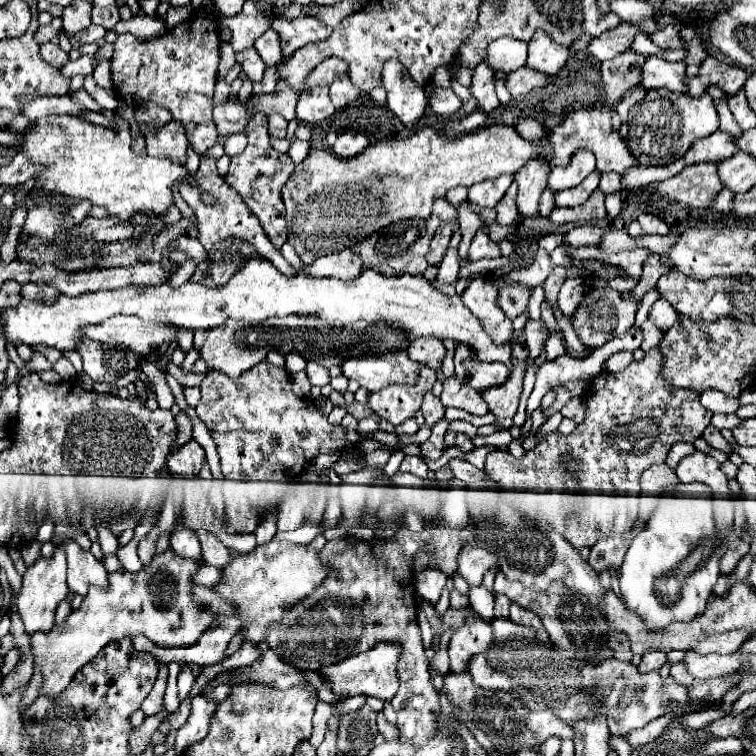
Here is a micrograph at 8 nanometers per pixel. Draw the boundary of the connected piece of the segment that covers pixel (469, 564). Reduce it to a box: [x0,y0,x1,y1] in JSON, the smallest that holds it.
[458,545,498,585]

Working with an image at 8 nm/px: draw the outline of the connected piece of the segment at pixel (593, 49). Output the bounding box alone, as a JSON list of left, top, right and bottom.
[586,23,638,61]

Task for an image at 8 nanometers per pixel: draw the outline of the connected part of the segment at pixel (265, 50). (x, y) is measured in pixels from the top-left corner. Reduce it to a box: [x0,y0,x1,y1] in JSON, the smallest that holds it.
[254,29,282,67]

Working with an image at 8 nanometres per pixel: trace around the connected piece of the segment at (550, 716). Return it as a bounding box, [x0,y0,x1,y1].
[526,711,572,743]

